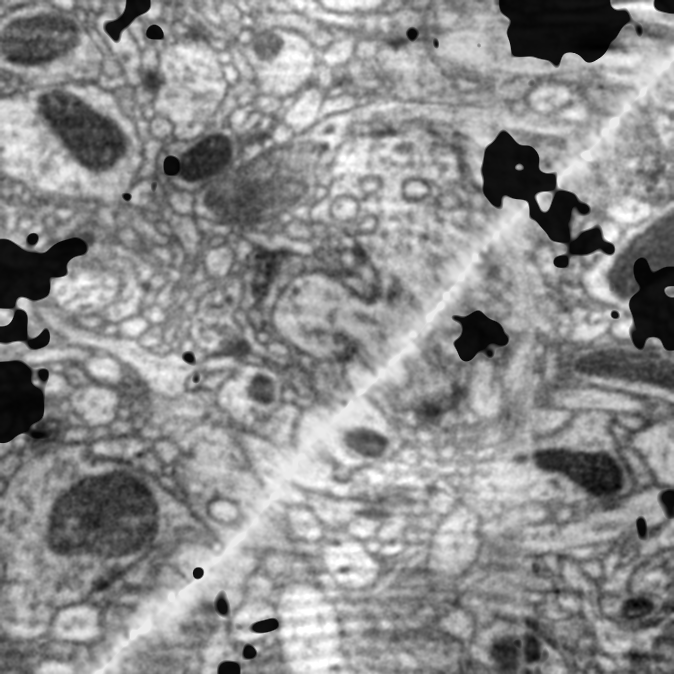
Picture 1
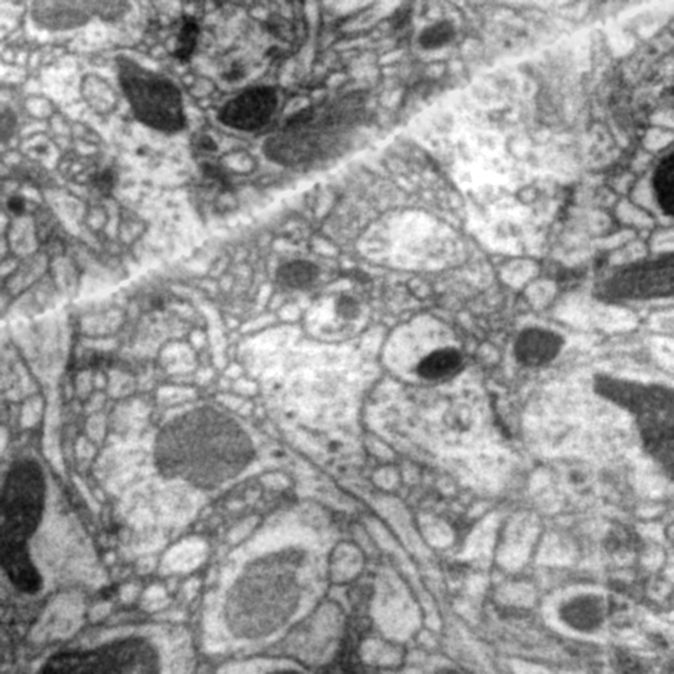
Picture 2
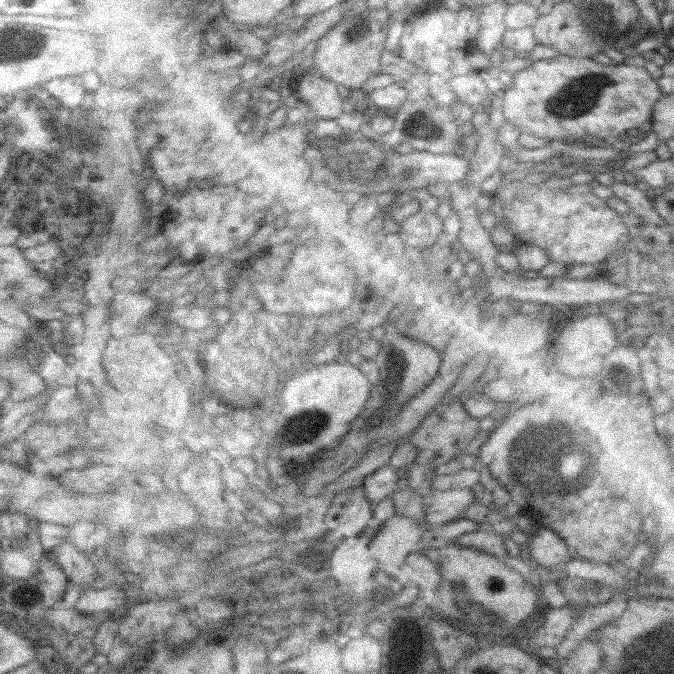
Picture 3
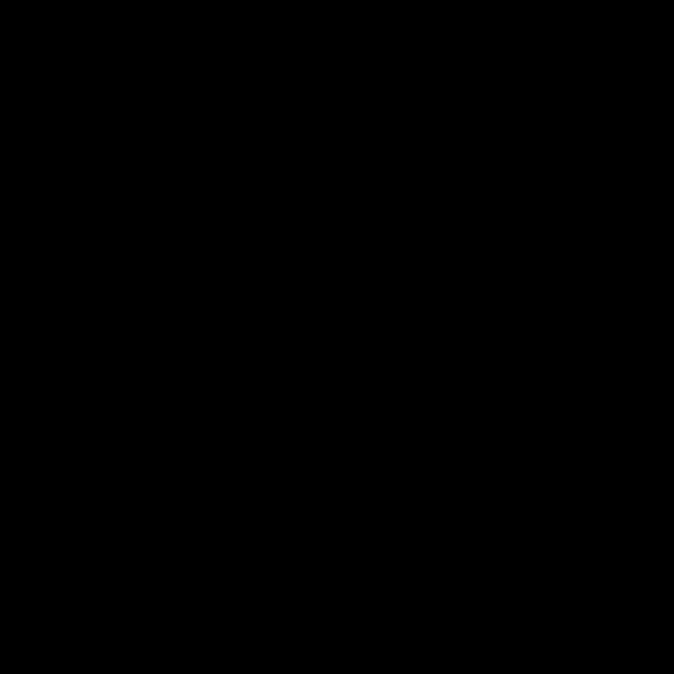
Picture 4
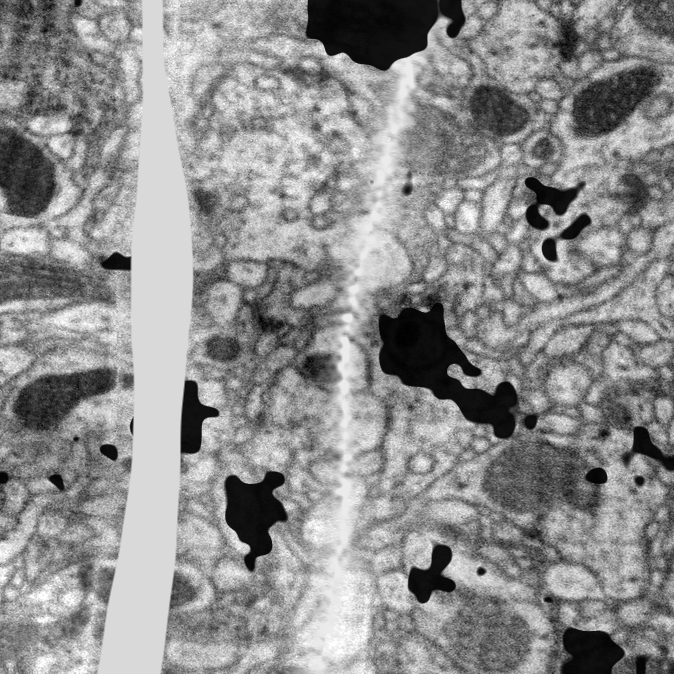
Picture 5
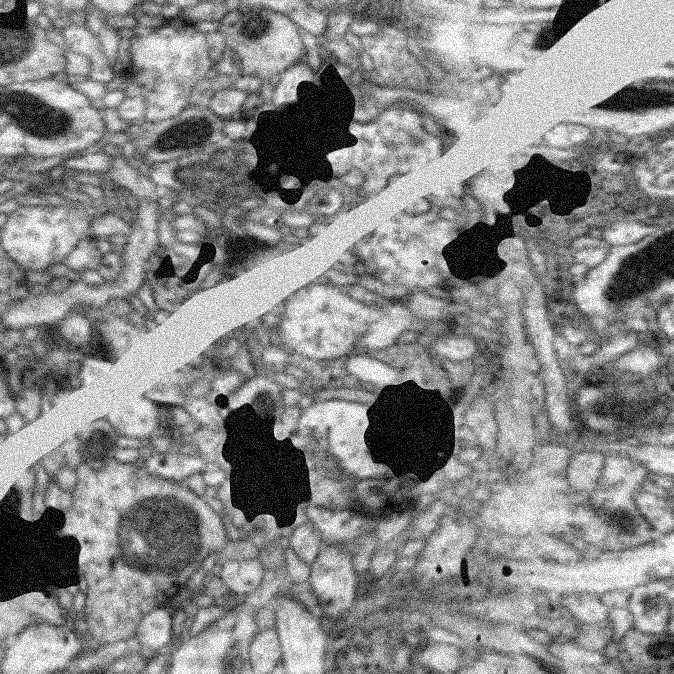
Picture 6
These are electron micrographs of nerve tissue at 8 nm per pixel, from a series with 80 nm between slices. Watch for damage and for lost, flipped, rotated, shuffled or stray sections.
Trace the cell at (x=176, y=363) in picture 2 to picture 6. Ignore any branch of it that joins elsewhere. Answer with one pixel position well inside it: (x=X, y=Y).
(x=130, y=413)

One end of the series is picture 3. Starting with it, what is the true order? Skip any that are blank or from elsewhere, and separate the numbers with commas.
3, 6, 1, 5, 2

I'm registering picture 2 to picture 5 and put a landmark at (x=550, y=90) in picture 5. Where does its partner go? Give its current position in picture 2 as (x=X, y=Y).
(x=199, y=87)

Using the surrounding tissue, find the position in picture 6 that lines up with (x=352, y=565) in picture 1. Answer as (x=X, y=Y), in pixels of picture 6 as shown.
(x=336, y=597)

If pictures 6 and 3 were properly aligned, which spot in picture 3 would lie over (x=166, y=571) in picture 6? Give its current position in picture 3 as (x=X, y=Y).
(x=540, y=495)

